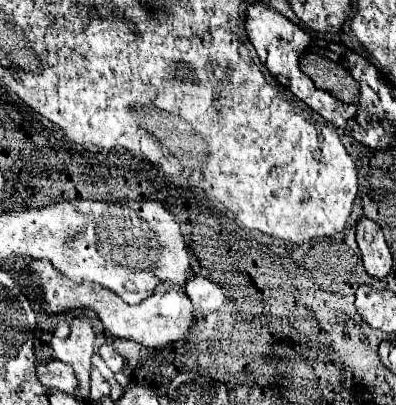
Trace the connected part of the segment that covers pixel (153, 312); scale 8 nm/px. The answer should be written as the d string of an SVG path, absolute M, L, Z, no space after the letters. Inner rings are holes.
M30 261L28 265L24 265L24 269L34 271L38 275L38 285L42 287L42 293L46 297L46 301L42 305L46 313L56 315L56 313L62 313L68 309L88 307L88 309L96 311L96 315L104 323L104 329L110 335L122 337L122 339L132 339L136 343L142 343L144 347L162 347L168 343L186 341L190 327L196 319L192 303L186 297L184 289L170 285L170 283L160 283L144 303L128 305L114 291L110 291L102 285L76 283L76 281L68 279L64 273L58 273L54 269L54 265L50 265L50 261Z

